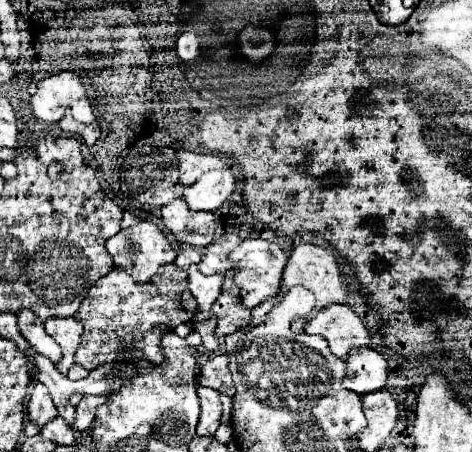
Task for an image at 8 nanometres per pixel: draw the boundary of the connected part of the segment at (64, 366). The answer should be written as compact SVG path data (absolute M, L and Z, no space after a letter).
M50 317L44 321L44 329L62 347L62 361L58 363L58 371L66 375L74 363L74 353L84 331L82 323L76 317Z

